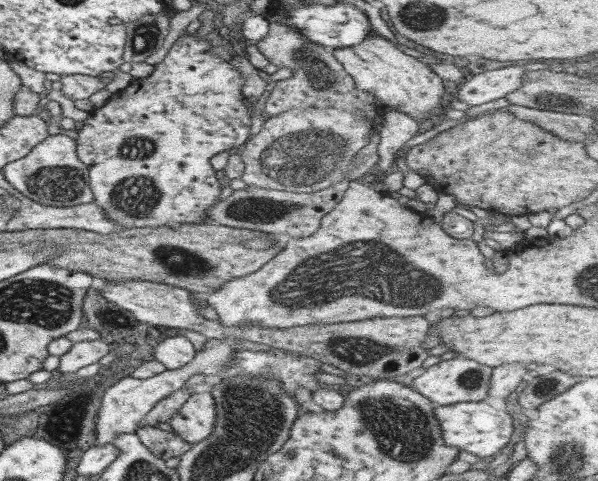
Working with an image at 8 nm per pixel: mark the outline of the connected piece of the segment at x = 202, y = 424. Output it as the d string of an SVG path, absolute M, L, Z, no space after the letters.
M192 393L167 423L176 437L192 445L211 434L215 418L211 393Z

